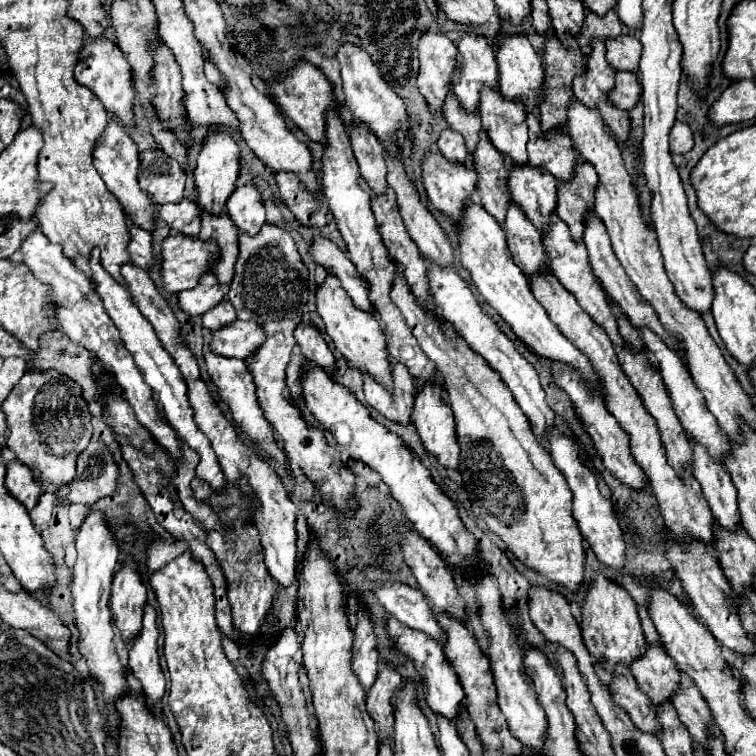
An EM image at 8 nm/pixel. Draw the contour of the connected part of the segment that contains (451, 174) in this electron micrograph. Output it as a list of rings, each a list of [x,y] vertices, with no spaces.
[[[429,154],[423,164],[423,184],[431,204],[459,224],[465,202],[477,190],[477,172],[463,164],[451,164],[441,154]]]

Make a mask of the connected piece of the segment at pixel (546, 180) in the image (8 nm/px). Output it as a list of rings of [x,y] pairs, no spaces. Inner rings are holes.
[[[525,164],[511,166],[509,186],[511,196],[523,214],[531,220],[531,224],[535,224],[535,228],[539,228],[539,232],[545,234],[557,206],[557,180],[547,172]]]

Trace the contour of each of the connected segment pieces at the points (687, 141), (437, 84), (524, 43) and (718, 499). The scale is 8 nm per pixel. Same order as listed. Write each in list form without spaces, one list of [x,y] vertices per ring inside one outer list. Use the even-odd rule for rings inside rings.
[[[675,122],[671,136],[669,136],[669,146],[671,146],[671,154],[685,154],[693,148],[693,132],[687,124],[683,122]]]
[[[425,32],[419,42],[419,78],[417,86],[427,100],[429,112],[441,114],[447,92],[451,90],[451,74],[457,68],[457,48],[445,34]]]
[[[499,36],[497,42],[497,64],[499,64],[499,92],[507,100],[523,102],[525,112],[533,112],[543,102],[543,62],[541,56],[533,50],[527,36]]]
[[[691,440],[691,446],[693,446],[693,464],[691,464],[693,476],[701,484],[703,494],[715,518],[719,520],[719,526],[727,528],[729,532],[735,532],[741,522],[741,514],[737,506],[737,488],[733,486],[731,476],[711,460],[711,456],[701,444]]]

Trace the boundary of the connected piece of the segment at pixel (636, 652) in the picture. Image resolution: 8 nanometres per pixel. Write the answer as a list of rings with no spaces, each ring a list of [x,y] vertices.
[[[597,576],[597,580],[585,592],[585,604],[581,610],[581,630],[591,656],[595,656],[597,662],[611,674],[615,672],[617,664],[631,666],[647,650],[637,604],[621,586],[607,580],[605,576]]]

